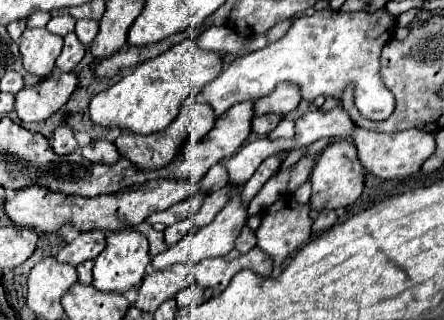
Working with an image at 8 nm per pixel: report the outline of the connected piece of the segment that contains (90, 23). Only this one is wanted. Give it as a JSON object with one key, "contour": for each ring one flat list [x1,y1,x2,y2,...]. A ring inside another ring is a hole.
{"contour":[[77,20,77,28,75,28,75,34,77,34,77,38,81,40,81,44,89,44,95,36,97,36,97,32,99,32,99,22,95,22,95,20]]}

